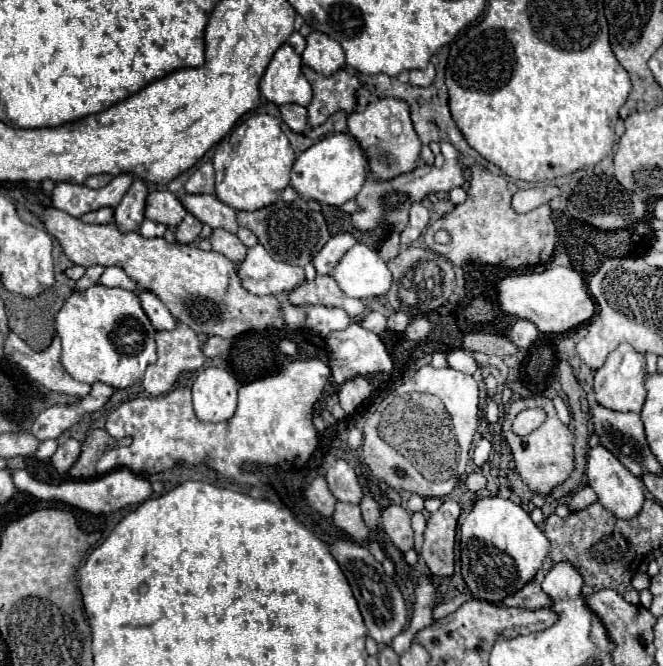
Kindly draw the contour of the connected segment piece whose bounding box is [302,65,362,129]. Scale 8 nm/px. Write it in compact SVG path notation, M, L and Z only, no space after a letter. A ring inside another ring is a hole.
M302 67L302 73L312 85L314 99L308 109L308 125L314 129L322 125L336 111L352 113L356 107L356 91L362 87L360 79L348 69L338 69L334 75L318 75L310 67Z

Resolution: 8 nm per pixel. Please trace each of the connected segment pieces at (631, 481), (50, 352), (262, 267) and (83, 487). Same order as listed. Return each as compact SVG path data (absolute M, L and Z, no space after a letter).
M602 445L590 449L588 455L588 469L586 469L586 477L590 487L596 491L598 501L618 519L634 519L644 503L644 483L642 479L638 479L636 475L632 475L608 449L604 449Z
M16 333L8 335L4 347L6 347L6 355L16 365L20 365L28 377L32 381L44 385L46 389L74 395L74 397L84 397L90 393L90 385L72 379L64 371L64 367L60 363L60 339L58 339L58 335L52 339L50 347L40 351L40 353L26 347L26 343Z
M258 243L248 249L246 259L238 267L238 277L242 285L254 295L270 295L292 291L304 281L304 269L298 265L288 265L274 261L268 251Z
M14 469L10 473L12 473L14 485L16 485L18 491L30 493L36 499L42 499L42 501L62 501L66 505L74 505L74 507L84 509L88 513L112 513L112 511L116 511L124 505L142 503L152 495L150 481L140 477L140 475L134 475L130 469L116 469L108 475L102 475L102 477L96 477L96 479L86 479L86 481L70 479L70 481L64 481L60 485L42 483L42 481L30 477L30 473L26 469Z

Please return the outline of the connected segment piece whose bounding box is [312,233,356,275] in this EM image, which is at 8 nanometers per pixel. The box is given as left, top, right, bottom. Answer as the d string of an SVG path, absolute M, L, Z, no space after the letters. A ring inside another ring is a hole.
M340 233L334 235L322 249L320 253L314 257L314 269L318 275L328 275L334 271L334 267L338 265L338 259L342 259L342 255L354 247L356 239L350 233Z

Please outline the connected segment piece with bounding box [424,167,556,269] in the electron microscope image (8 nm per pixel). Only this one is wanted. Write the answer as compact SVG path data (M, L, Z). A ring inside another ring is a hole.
M472 167L472 183L468 189L468 199L428 227L428 231L424 233L426 245L434 253L444 255L452 265L480 261L484 265L518 269L524 265L546 263L556 245L556 227L552 221L552 211L548 205L542 205L534 211L518 215L510 207L510 197L514 193L516 185L504 175L494 175L482 167ZM438 229L446 229L450 233L452 239L448 245L436 245L434 233Z

